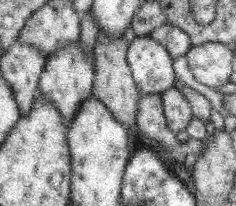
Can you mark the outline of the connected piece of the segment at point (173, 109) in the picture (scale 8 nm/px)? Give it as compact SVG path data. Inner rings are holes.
M170 88L161 93L161 100L164 103L165 118L168 119L169 129L174 134L187 129L194 115L185 94L180 89Z

